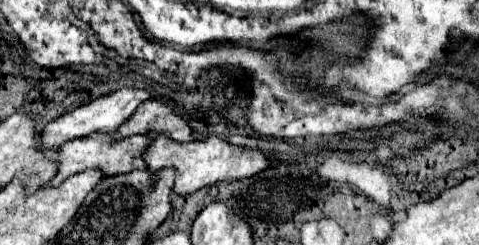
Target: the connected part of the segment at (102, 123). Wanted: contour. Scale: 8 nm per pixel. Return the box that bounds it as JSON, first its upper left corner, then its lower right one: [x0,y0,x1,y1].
[42,89,152,151]

